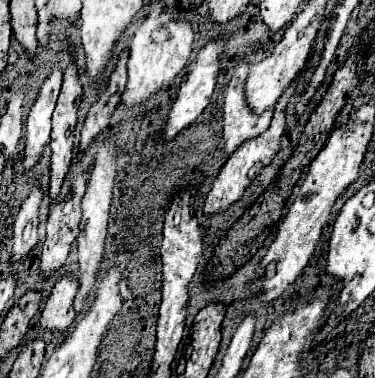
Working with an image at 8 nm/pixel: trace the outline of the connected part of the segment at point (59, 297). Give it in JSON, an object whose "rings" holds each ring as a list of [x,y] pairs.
{"rings":[[[61,277],[45,303],[45,309],[39,317],[39,325],[51,333],[65,333],[75,321],[73,313],[75,293],[77,293],[77,279]]]}

